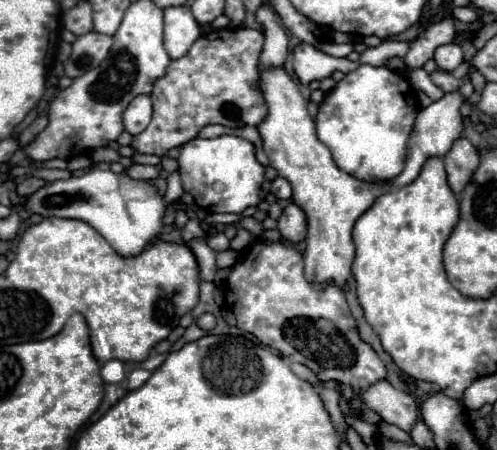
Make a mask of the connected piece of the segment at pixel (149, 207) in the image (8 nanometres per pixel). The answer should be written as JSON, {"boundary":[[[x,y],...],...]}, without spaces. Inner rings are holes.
{"boundary":[[[90,169],[78,177],[60,179],[32,193],[26,199],[26,207],[42,217],[68,217],[80,219],[94,227],[110,247],[122,257],[134,257],[154,243],[164,229],[166,203],[158,193],[158,187],[150,181],[132,179],[126,173],[114,173],[110,169]]]}

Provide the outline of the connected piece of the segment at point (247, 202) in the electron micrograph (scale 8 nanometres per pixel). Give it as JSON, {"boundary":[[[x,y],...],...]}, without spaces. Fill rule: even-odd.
{"boundary":[[[222,135],[188,141],[178,157],[178,173],[186,193],[190,193],[202,209],[210,209],[210,213],[242,213],[260,201],[264,167],[254,157],[254,145],[242,137]]]}

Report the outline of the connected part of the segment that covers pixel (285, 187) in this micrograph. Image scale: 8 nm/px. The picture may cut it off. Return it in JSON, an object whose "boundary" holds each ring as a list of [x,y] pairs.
{"boundary":[[[276,177],[276,179],[272,181],[272,193],[274,193],[278,199],[290,199],[290,197],[292,197],[292,187],[290,187],[290,183],[288,183],[286,179]]]}

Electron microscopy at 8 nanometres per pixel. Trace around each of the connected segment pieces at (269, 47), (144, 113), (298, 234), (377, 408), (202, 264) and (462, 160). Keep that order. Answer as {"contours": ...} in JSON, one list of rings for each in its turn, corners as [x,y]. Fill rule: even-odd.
{"contours":[[[[262,3],[256,11],[256,19],[262,25],[262,31],[264,31],[264,37],[266,37],[266,43],[264,43],[264,49],[262,49],[262,55],[260,55],[262,67],[270,67],[270,65],[282,67],[286,53],[288,53],[288,37],[286,37],[284,29],[280,27],[272,5]]],[[[140,95],[140,97],[134,97],[132,103],[126,107],[122,115],[122,123],[130,135],[138,135],[146,129],[146,125],[150,123],[150,117],[152,117],[152,101],[148,95]]],[[[288,203],[284,213],[278,219],[278,231],[284,239],[292,243],[300,243],[306,237],[306,215],[296,203]]],[[[386,379],[362,389],[360,399],[366,405],[366,409],[378,413],[382,421],[398,425],[406,433],[410,433],[412,425],[418,421],[416,401],[408,393],[394,389]]],[[[192,239],[188,243],[188,247],[192,249],[196,261],[198,261],[198,267],[200,267],[200,279],[202,281],[214,281],[214,275],[218,271],[216,267],[216,253],[206,245],[204,239]]],[[[464,137],[456,139],[452,149],[444,155],[444,169],[448,175],[448,185],[456,195],[462,193],[472,173],[476,171],[478,163],[480,163],[478,149]]]]}

